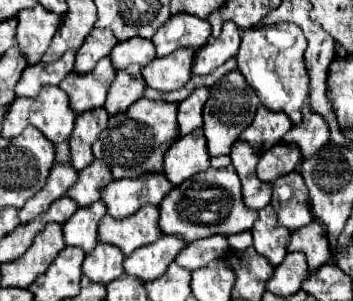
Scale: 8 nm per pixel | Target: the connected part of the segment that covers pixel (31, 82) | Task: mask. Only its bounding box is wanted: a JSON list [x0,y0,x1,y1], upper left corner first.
[16,51,74,97]

